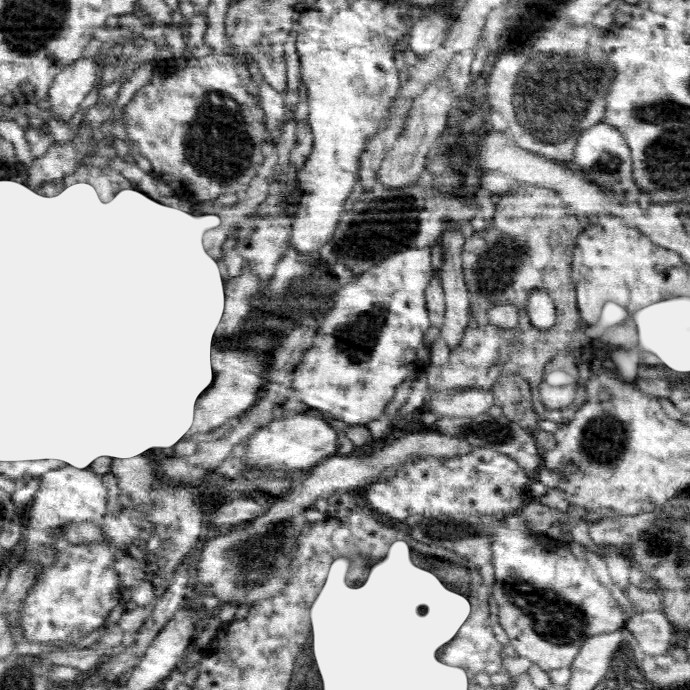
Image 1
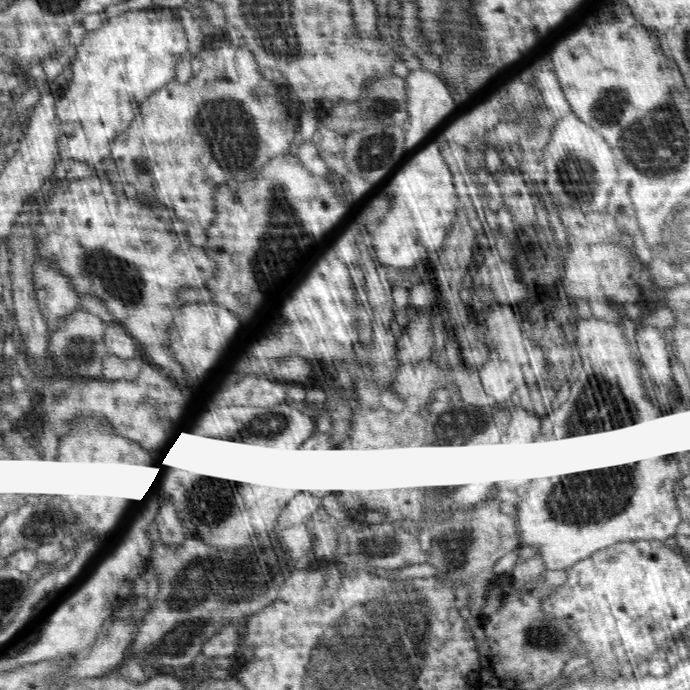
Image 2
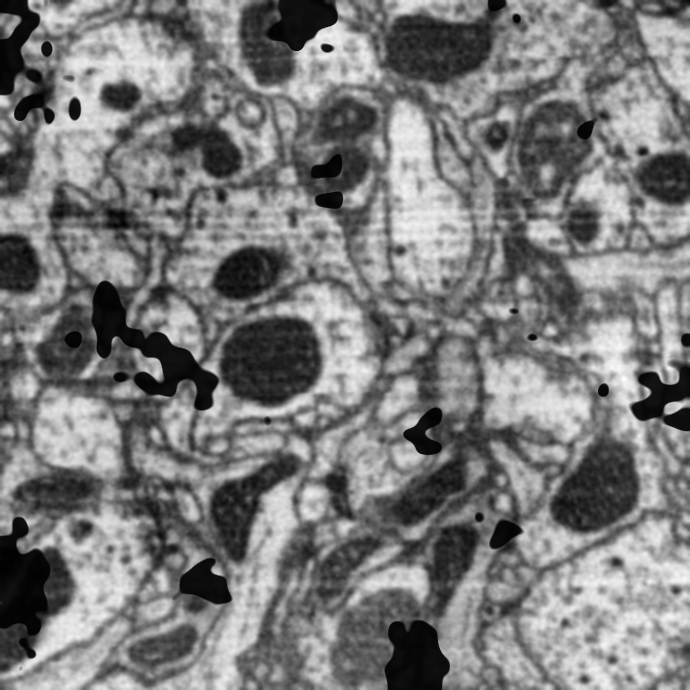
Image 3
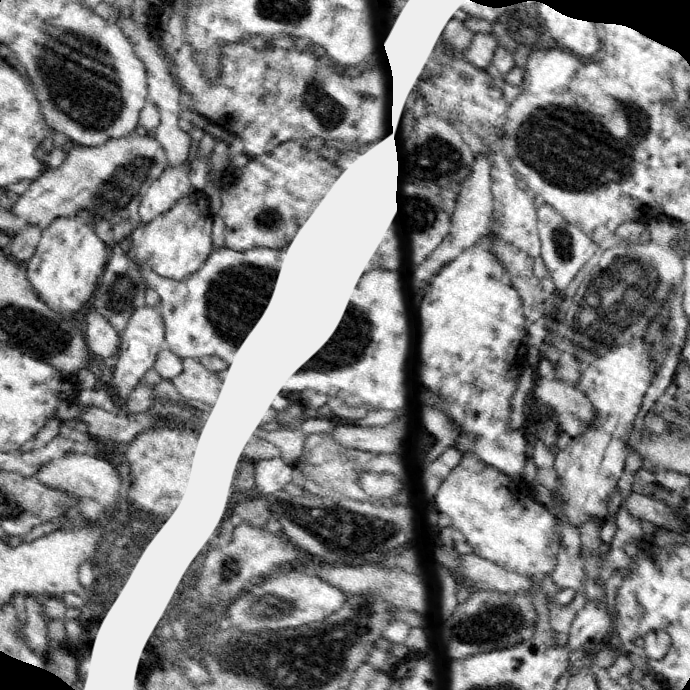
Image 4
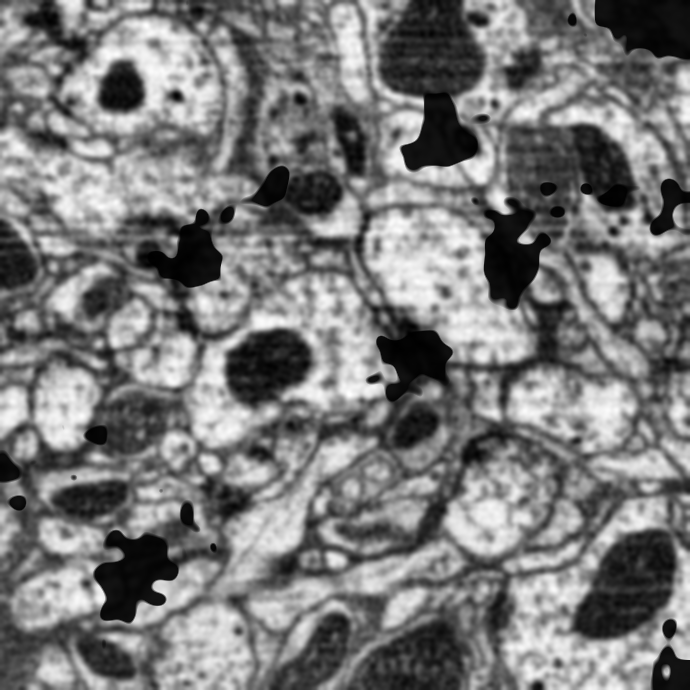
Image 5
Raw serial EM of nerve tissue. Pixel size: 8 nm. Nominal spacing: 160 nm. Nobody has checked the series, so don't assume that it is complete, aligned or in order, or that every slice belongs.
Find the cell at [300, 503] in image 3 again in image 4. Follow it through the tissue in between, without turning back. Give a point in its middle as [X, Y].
[272, 475]

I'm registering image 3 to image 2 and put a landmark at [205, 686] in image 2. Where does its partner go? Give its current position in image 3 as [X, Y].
[215, 675]

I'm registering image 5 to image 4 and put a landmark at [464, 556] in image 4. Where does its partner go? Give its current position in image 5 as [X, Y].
[544, 451]

